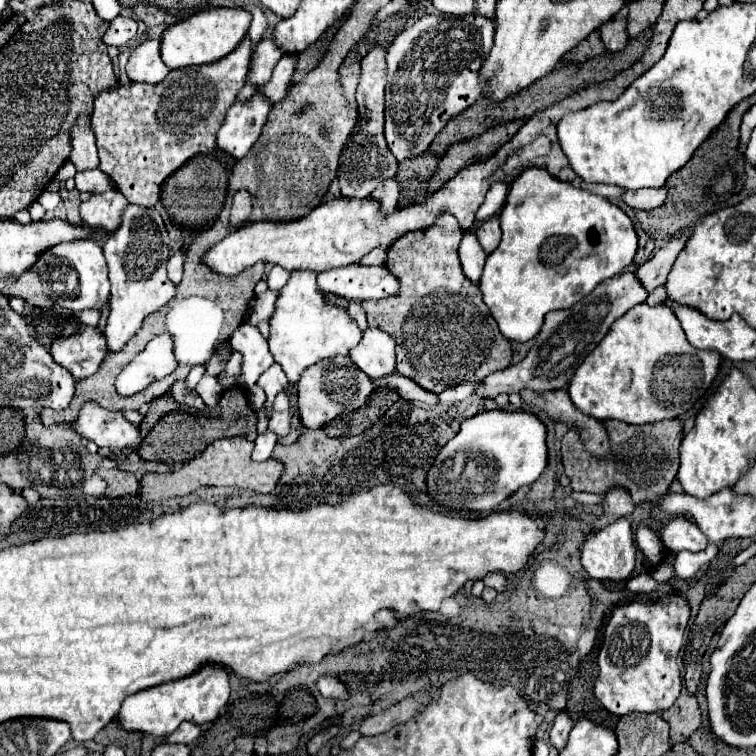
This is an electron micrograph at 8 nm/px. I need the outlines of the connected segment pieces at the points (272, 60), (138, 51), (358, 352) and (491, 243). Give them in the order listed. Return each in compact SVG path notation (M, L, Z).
M261 40L255 46L253 56L251 56L251 70L247 74L247 82L253 84L255 88L267 84L275 64L281 56L283 56L283 52L271 40Z
M145 40L133 48L125 70L133 82L145 84L159 84L171 72L159 56L159 40Z
M369 326L349 358L373 380L389 376L395 370L395 340L381 328Z
M491 216L489 220L485 220L477 230L475 234L479 236L479 242L481 246L485 246L485 252L491 254L499 242L501 242L501 226L499 226L499 218L497 216Z

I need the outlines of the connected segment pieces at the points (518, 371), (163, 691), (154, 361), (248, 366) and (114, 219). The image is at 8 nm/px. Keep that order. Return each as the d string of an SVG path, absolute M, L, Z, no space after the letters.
M625 272L621 276L615 276L613 280L601 282L589 296L585 296L571 308L549 312L545 316L545 324L539 336L535 338L535 346L531 346L529 354L519 364L489 374L483 380L483 386L477 390L477 394L483 398L495 398L501 392L515 394L525 388L533 392L551 392L551 390L565 388L571 376L575 374L577 366L603 340L611 324L627 310L631 310L635 304L645 302L647 296L649 294L645 286L633 272Z
M211 662L211 664L203 664L191 676L165 682L129 696L129 700L125 700L125 704L121 706L117 718L121 720L121 726L125 730L147 732L153 736L167 736L185 720L195 722L199 726L213 722L219 716L221 708L229 702L229 696L231 696L229 670L221 668L221 664Z
M169 334L155 336L145 347L145 350L125 366L125 370L119 374L115 386L117 392L125 394L137 394L151 382L165 378L177 368L177 360L173 356L173 342Z
M243 322L231 336L231 346L243 354L243 376L241 386L251 388L261 372L265 372L273 362L273 354L269 352L267 338L259 332L257 326Z
M107 190L103 194L91 196L87 202L81 202L81 218L91 230L111 234L121 222L121 212L125 204L129 204L125 196Z

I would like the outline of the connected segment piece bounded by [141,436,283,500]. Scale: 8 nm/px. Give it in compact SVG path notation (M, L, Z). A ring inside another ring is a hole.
M243 436L215 440L201 454L197 454L193 460L183 464L179 470L165 472L165 474L145 474L141 478L141 496L147 500L175 498L175 496L191 494L201 486L237 486L261 494L273 492L283 474L283 464L275 458L269 458L265 462L255 462L251 460L251 452L253 452L253 442Z

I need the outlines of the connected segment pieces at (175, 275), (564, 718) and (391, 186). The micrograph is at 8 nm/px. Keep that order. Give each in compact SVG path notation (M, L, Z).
M177 250L177 252L169 258L169 264L167 264L169 278L171 278L175 284L181 282L181 276L183 276L183 264L185 264L185 250Z
M561 710L561 712L557 712L557 716L555 716L555 722L553 722L553 726L551 726L551 744L557 748L557 750L561 750L563 746L565 746L565 742L567 742L567 736L569 736L569 732L571 732L571 726L573 726L573 720L571 720L571 716L567 714L567 710Z
M387 178L387 180L383 180L383 182L373 190L373 194L371 194L371 198L381 200L385 212L391 212L391 210L397 206L399 196L401 196L401 190L399 190L397 178Z

